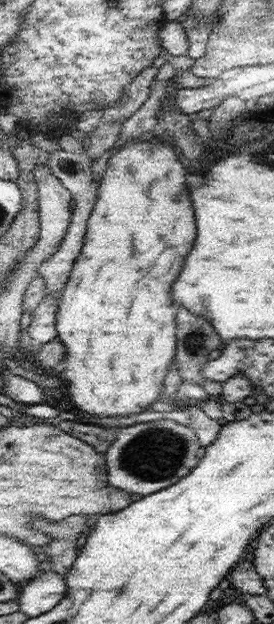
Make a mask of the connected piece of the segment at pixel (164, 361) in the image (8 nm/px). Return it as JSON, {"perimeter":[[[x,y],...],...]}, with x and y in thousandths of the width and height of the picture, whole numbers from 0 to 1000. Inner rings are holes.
{"perimeter":[[[544,224],[551,231],[453,231],[442,232],[394,256],[387,274],[358,293],[354,321],[332,345],[321,349],[310,386],[288,412],[259,433],[245,455],[223,468],[226,481],[215,486],[204,529],[212,543],[237,554],[241,572],[215,588],[215,603],[248,612],[252,638],[266,641],[288,657],[321,660],[347,668],[380,667],[471,667],[522,660],[584,638],[639,641],[642,628],[664,614],[664,603],[642,583],[631,582],[642,569],[646,538],[639,538],[639,500],[646,490],[624,484],[624,458],[639,446],[661,436],[668,417],[697,404],[697,394],[712,388],[712,346],[704,330],[690,317],[690,298],[682,298],[682,269],[653,260],[639,237],[617,231],[573,231],[580,224]]]}

